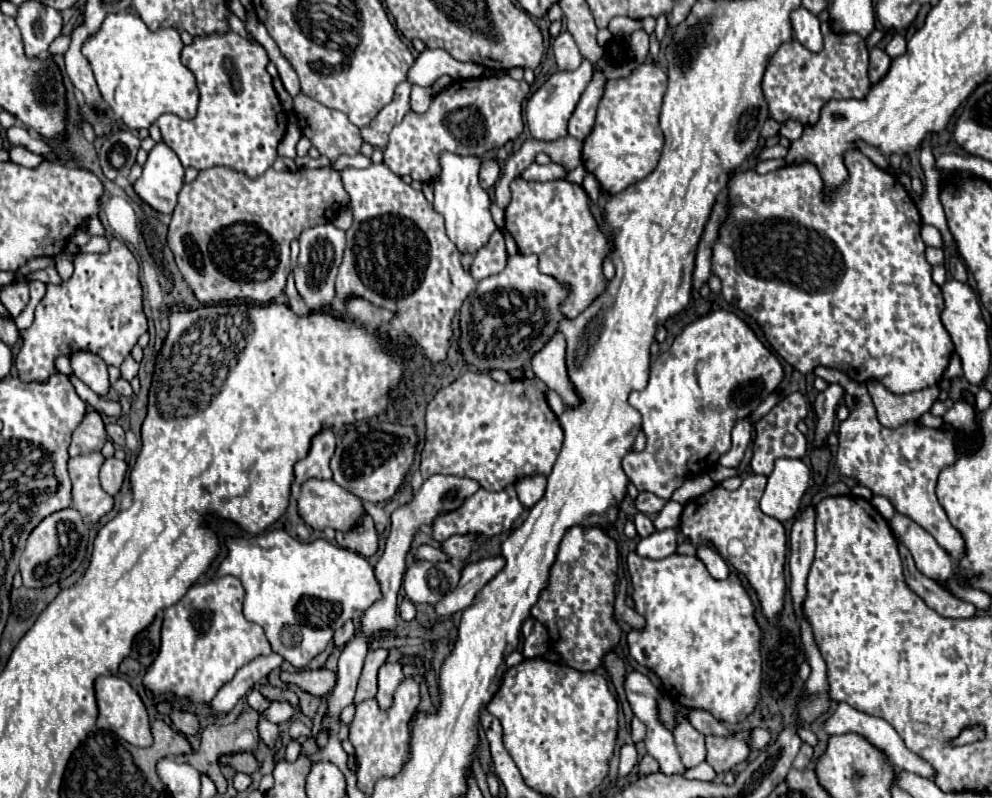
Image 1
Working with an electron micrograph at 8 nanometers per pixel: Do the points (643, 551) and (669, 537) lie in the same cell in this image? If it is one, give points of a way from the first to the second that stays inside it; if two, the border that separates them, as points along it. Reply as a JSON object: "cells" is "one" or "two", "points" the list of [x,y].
{"cells":"one","points":[[655,539]]}

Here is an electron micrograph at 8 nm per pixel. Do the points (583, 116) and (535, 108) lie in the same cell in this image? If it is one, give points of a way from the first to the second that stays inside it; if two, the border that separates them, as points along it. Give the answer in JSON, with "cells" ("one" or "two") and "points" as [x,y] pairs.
{"cells":"two","points":[[568,134],[568,121],[582,93],[584,93],[586,87],[593,79],[595,69]]}

